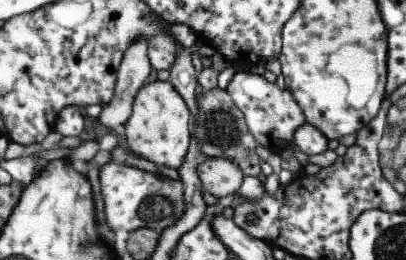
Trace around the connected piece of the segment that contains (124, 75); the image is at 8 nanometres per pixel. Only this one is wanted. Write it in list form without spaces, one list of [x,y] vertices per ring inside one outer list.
[[[142,35],[123,52],[116,82],[108,104],[101,106],[98,122],[105,127],[124,125],[132,110],[134,95],[146,83],[151,70],[146,54],[147,39]]]

